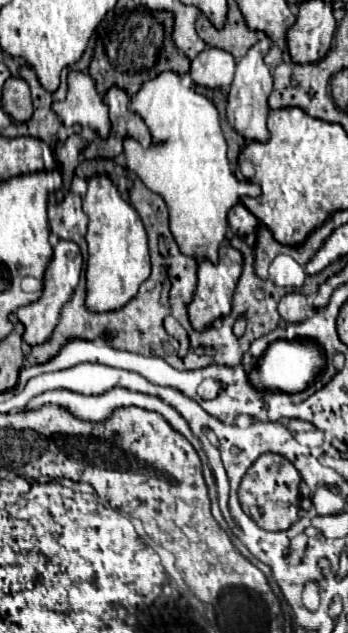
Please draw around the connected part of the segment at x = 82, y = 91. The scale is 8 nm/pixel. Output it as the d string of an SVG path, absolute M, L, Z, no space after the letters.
M71 70L69 72L69 92L65 102L53 104L53 110L63 120L65 126L89 126L101 138L109 136L109 108L105 106L102 95L95 88L95 80L85 74Z

